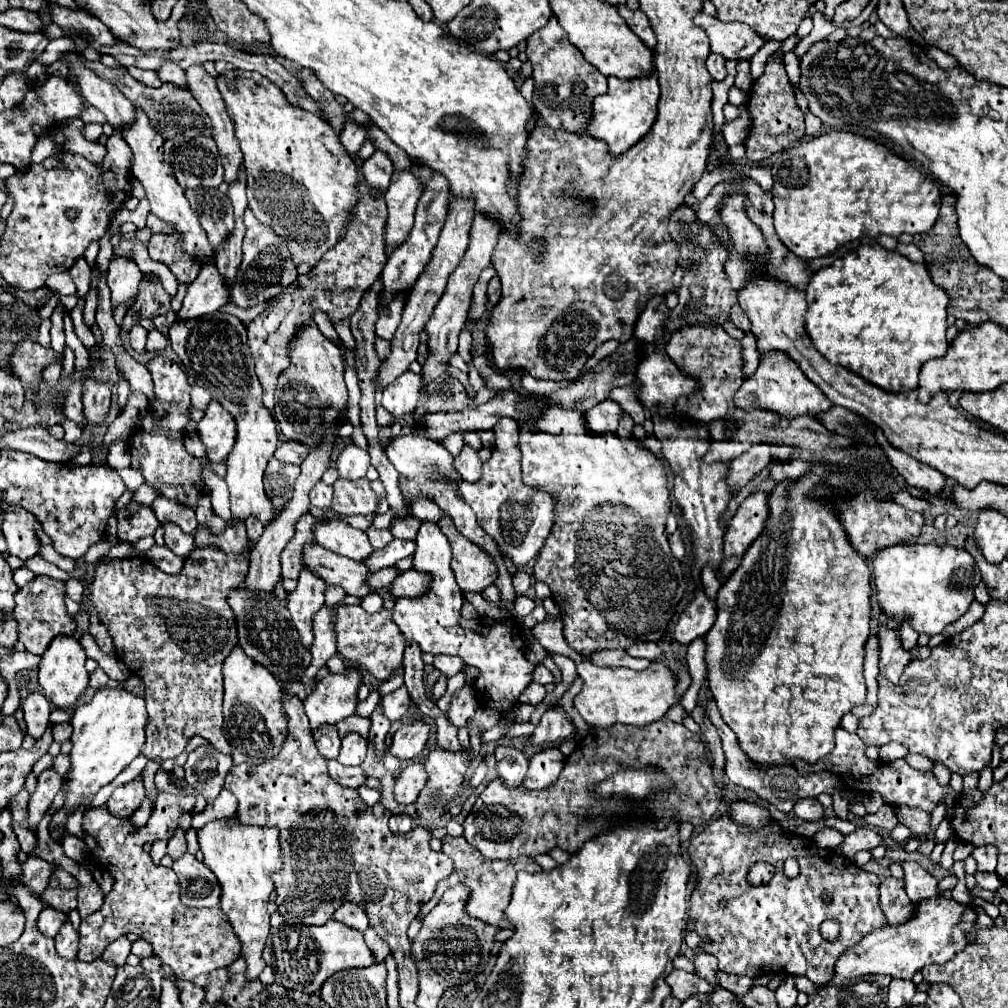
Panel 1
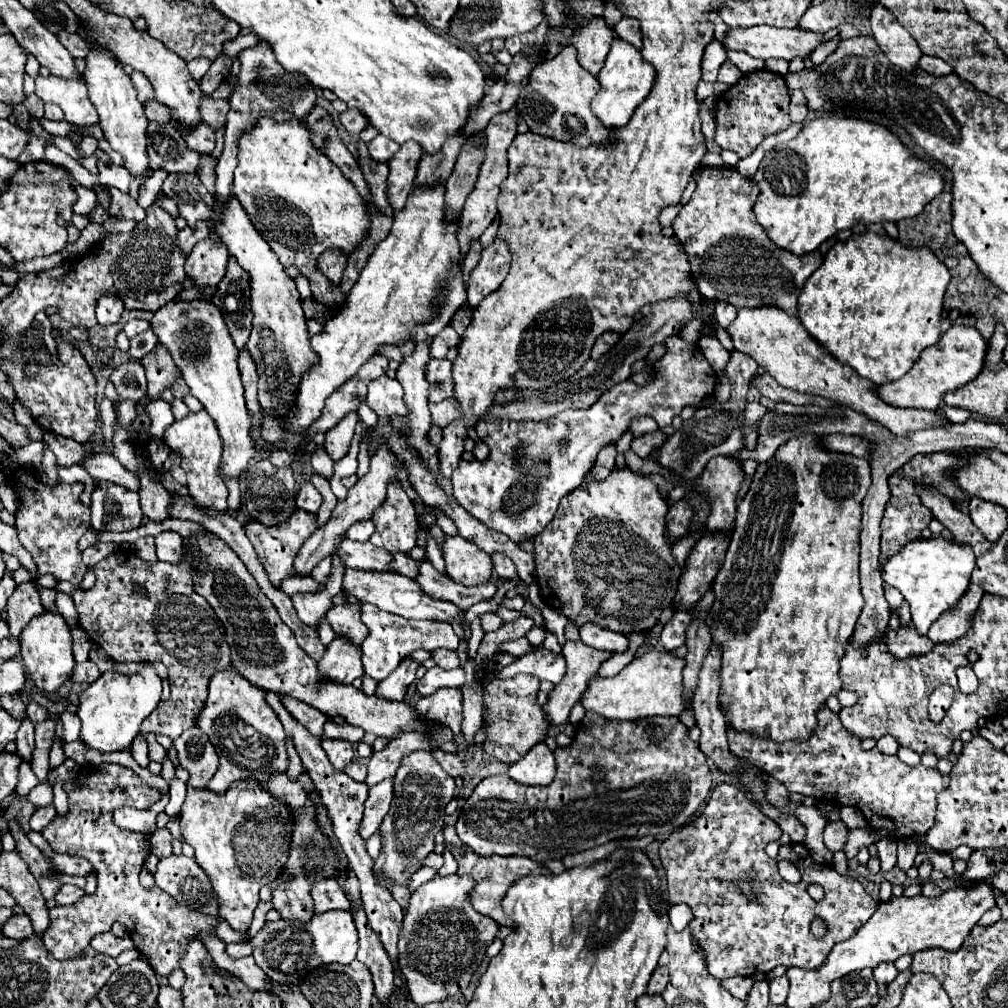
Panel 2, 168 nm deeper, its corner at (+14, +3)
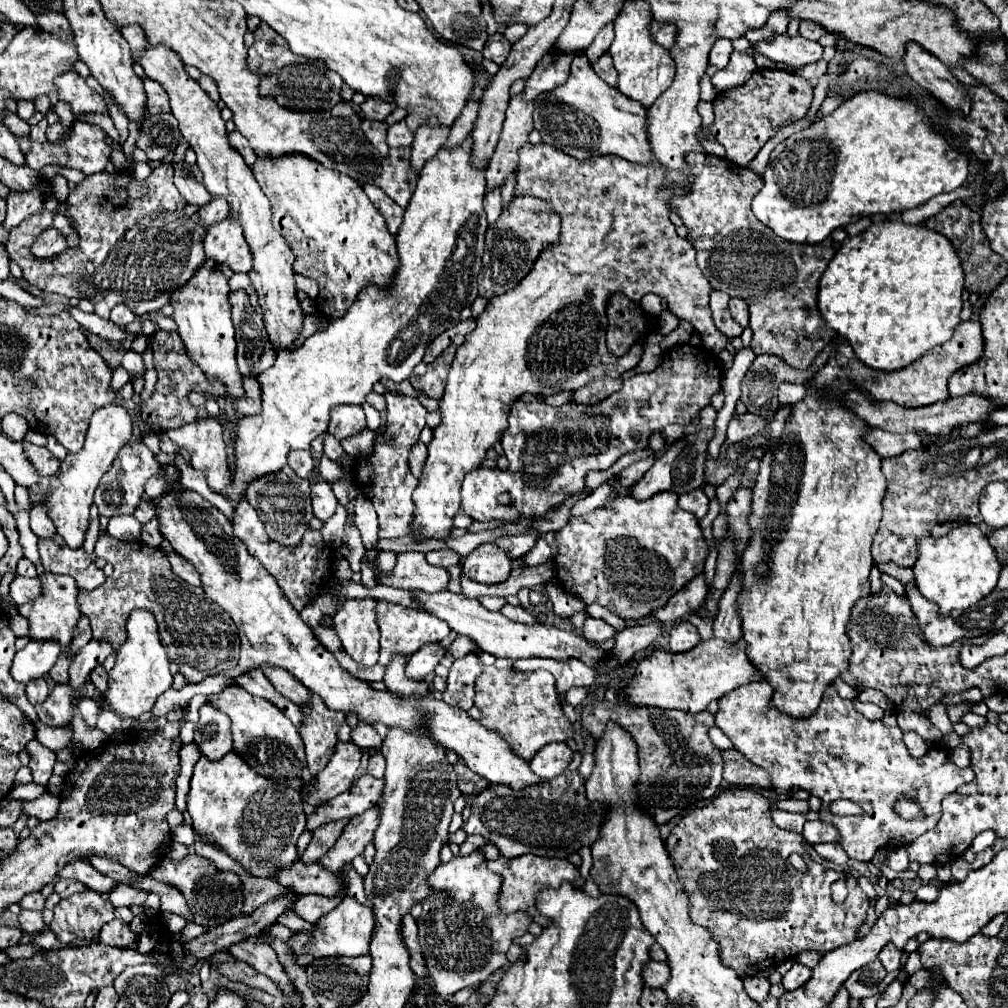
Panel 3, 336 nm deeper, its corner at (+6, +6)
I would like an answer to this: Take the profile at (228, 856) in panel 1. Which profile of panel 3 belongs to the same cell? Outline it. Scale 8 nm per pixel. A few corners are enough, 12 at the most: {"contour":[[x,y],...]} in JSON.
{"contour":[[200,756],[194,830],[250,874],[296,860],[300,792]]}

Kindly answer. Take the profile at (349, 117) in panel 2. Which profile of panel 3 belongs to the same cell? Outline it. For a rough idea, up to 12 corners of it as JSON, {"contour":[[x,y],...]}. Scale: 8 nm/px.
{"contour":[[366,98],[360,112],[370,120],[384,120],[394,102]]}

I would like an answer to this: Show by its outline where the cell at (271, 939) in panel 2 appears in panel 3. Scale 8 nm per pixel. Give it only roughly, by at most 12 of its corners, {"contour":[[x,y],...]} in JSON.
{"contour":[[346,896],[288,944],[298,964],[368,954],[374,916]]}

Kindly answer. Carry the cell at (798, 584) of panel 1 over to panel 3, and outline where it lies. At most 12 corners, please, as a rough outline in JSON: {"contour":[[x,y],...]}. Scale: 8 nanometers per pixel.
{"contour":[[982,328],[894,372],[842,340],[762,456],[738,596],[794,718],[848,668],[886,478],[842,404],[948,398]]}

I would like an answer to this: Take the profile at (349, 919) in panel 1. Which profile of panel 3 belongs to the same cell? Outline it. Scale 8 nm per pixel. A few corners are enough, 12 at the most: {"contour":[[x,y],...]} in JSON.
{"contour":[[294,860],[274,880],[298,894],[334,896],[340,880]]}

